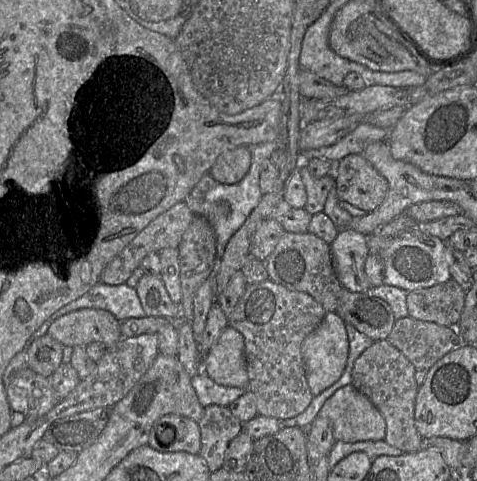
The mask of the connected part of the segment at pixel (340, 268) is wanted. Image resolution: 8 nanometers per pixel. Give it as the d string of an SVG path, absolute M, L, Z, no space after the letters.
M340 229L335 240L330 244L332 263L337 278L342 286L351 292L367 292L372 288L365 273L365 261L369 255L367 237L353 229Z

